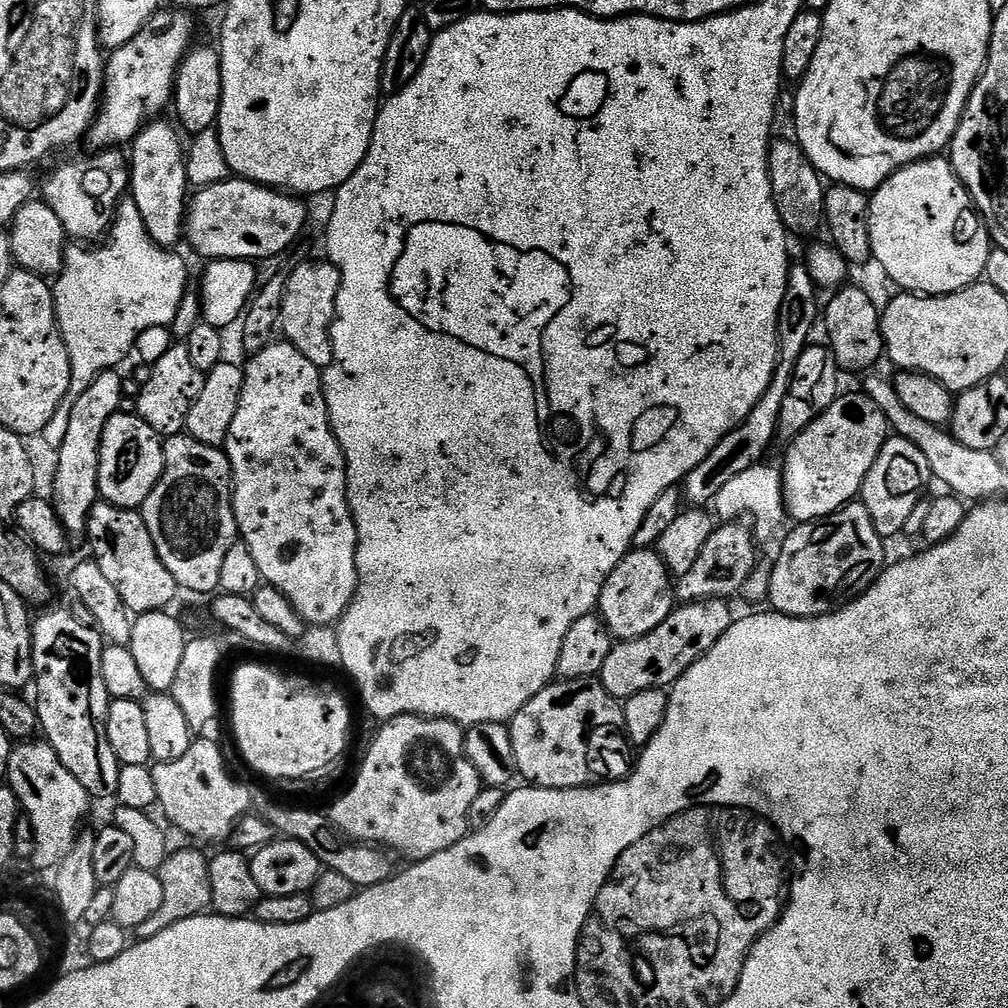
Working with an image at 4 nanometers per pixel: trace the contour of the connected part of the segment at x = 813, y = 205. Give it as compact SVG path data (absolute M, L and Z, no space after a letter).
M795 139L771 141L768 150L768 169L772 179L774 202L778 206L778 214L785 228L793 237L812 236L816 231L825 227L824 222L824 193L825 181L820 171L813 166L810 158L800 149Z

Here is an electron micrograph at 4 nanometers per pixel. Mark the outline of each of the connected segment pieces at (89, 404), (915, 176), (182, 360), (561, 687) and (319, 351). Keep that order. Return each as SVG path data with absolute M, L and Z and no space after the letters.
M116 370L102 373L74 402L74 410L70 410L70 426L66 430L66 438L58 449L60 456L56 460L56 481L52 484L50 499L56 508L62 526L67 530L69 537L83 537L88 530L88 515L98 503L98 470L100 469L100 443L106 422L111 416L121 411L122 401L125 399L122 392L122 376Z
M940 154L929 156L926 160L917 160L915 164L907 164L886 182L882 182L871 193L868 221L872 260L880 263L881 270L900 287L897 289L908 294L948 296L968 288L984 276L987 258L994 249L988 227L981 220L966 186L952 169L951 159Z
M187 343L173 344L173 348L166 349L157 358L148 381L144 380L140 385L140 396L134 401L135 415L142 417L161 438L178 436L185 431L190 406L194 406L198 394L202 394L205 378L205 373L194 366Z
M596 678L591 680L557 679L555 682L547 684L541 692L534 694L534 698L530 698L530 702L526 702L526 706L522 706L522 710L518 710L516 716L512 717L510 721L510 731L512 741L514 742L514 762L516 763L516 771L519 779L538 788L553 788L554 790L589 788L591 784L624 780L634 767L634 748L633 745L628 743L628 736L624 732L624 709L621 701L613 698L613 696L600 685L599 679Z
M309 259L298 265L291 274L281 302L278 328L281 333L284 331L283 339L321 370L329 368L334 358L332 323L336 320L339 289L340 271L327 259Z

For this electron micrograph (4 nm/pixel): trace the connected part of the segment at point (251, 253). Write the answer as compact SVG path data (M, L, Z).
M227 178L207 188L199 189L191 197L186 208L186 244L198 255L209 260L251 260L259 262L274 255L284 256L300 236L308 212L304 209L305 201L283 190L265 188L252 180Z

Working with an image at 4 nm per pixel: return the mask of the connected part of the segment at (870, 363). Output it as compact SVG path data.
M841 287L831 293L832 301L827 301L822 312L822 324L828 327L828 340L836 363L845 373L867 373L876 363L880 356L885 355L884 335L880 329L881 309L860 288Z

